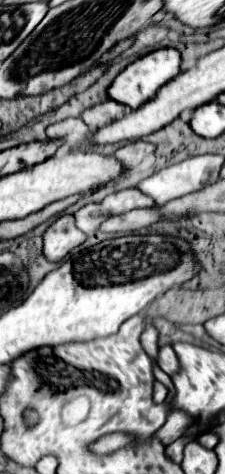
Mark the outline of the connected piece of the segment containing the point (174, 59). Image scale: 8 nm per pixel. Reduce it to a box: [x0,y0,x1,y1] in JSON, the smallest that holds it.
[108,48,180,108]

